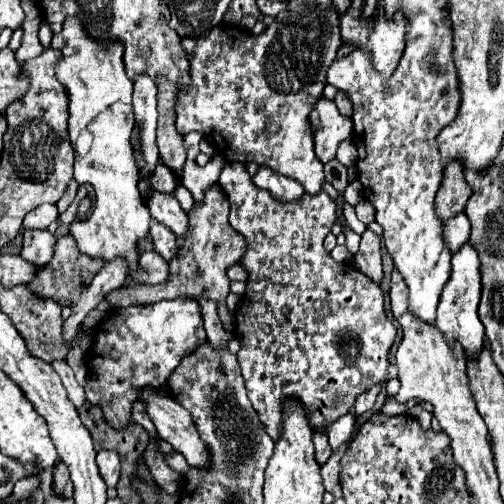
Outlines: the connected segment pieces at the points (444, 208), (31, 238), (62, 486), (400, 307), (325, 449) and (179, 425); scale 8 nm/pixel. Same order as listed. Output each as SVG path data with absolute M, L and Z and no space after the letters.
M460 160L444 168L444 180L436 194L436 214L440 220L448 220L450 216L464 210L468 196L472 194L470 184L464 180L464 168Z
M26 230L22 244L22 258L32 264L46 266L54 256L56 238L48 230Z
M58 462L58 468L54 470L54 486L52 486L54 494L62 496L62 498L70 498L72 496L72 480L70 480L70 472L66 472L66 466Z
M394 268L392 282L390 282L390 300L392 300L392 314L398 318L402 312L408 310L408 290L402 280L402 274Z
M316 432L316 434L314 434L314 458L316 458L318 464L322 466L322 464L328 460L330 454L332 454L332 448L330 448L330 444L328 444L326 434Z
M154 388L142 390L140 400L146 402L148 416L154 422L158 436L172 444L192 468L210 468L210 452L200 438L192 414L176 404L170 396L160 396Z

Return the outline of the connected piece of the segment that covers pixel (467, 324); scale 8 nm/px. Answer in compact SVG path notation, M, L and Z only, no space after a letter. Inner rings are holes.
M466 242L458 252L454 252L452 256L452 272L450 272L450 280L446 282L442 294L440 294L440 304L436 308L436 326L440 328L440 332L446 336L446 340L450 344L460 342L464 346L466 354L478 356L478 352L484 346L484 328L482 322L478 318L478 302L480 302L480 264L478 264L478 254L474 252L474 248L470 246L470 242Z

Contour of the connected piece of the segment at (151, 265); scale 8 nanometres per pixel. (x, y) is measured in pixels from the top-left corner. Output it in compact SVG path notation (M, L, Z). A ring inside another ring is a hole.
M144 250L138 260L138 270L130 276L136 284L160 284L168 276L168 264L154 252Z

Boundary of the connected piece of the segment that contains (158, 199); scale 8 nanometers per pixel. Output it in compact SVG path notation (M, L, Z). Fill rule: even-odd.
M154 192L152 198L148 200L148 210L150 210L150 216L158 220L162 226L170 228L170 232L174 232L178 240L186 238L188 228L190 228L188 216L182 212L174 194Z

